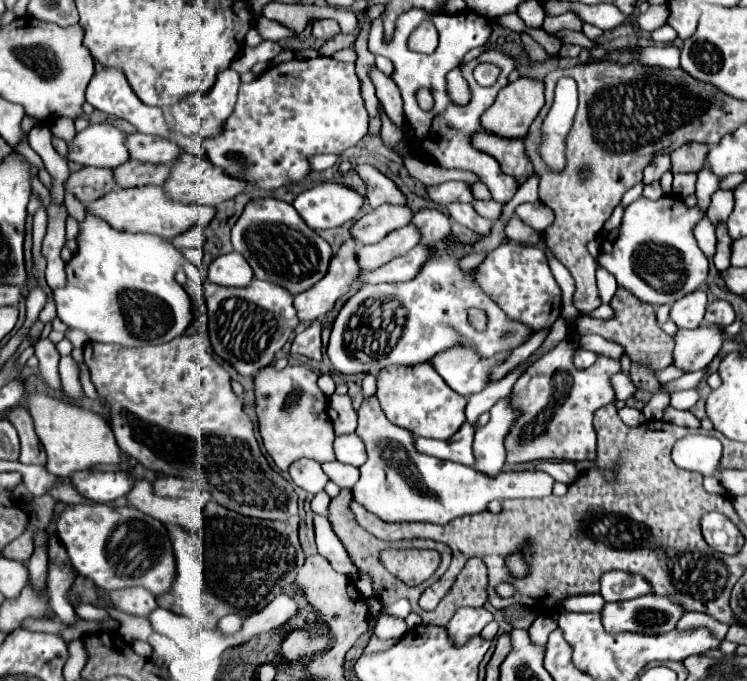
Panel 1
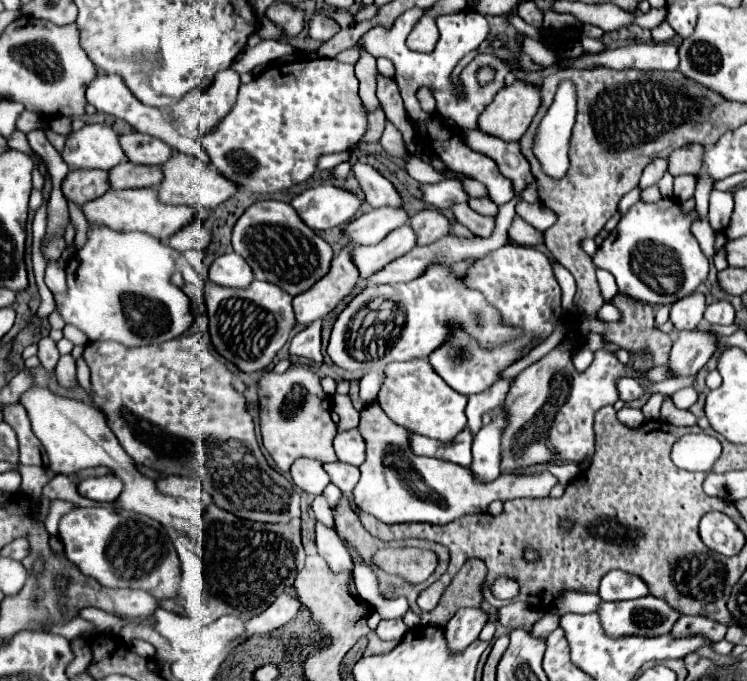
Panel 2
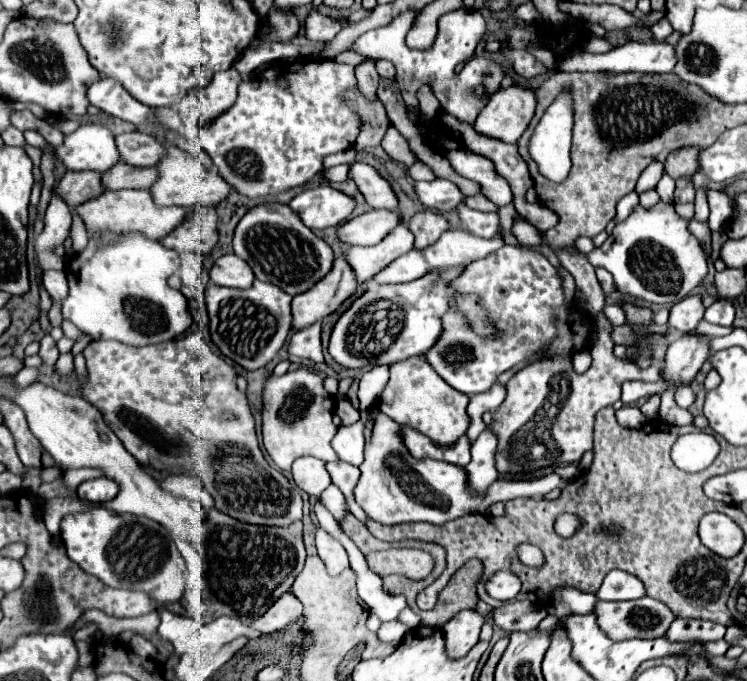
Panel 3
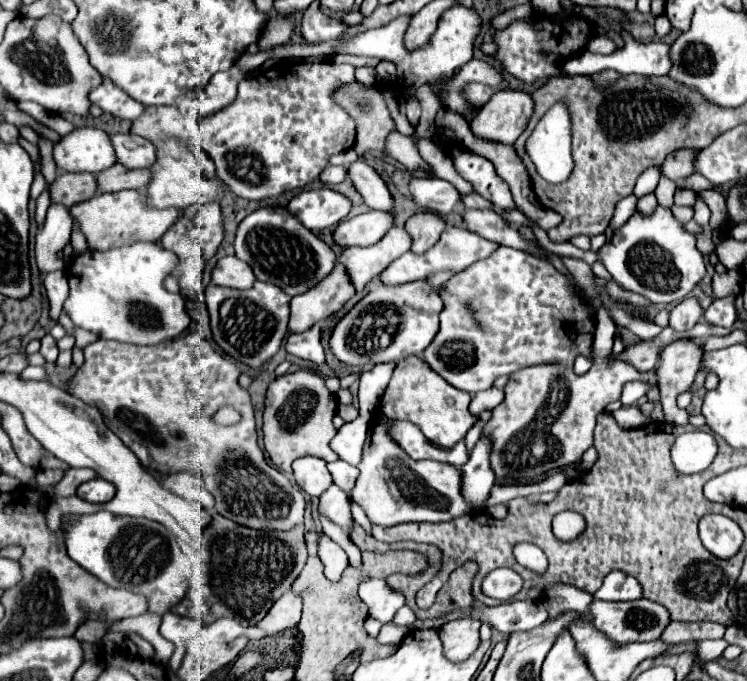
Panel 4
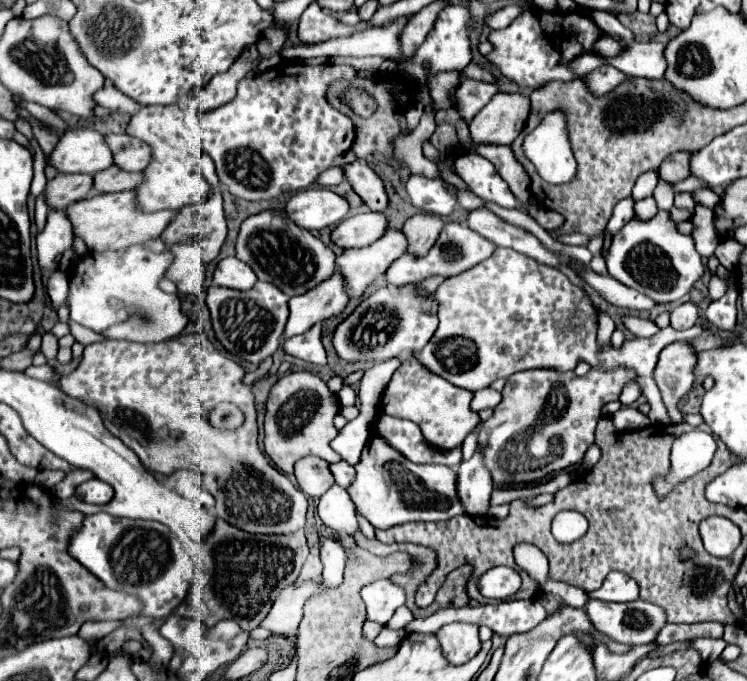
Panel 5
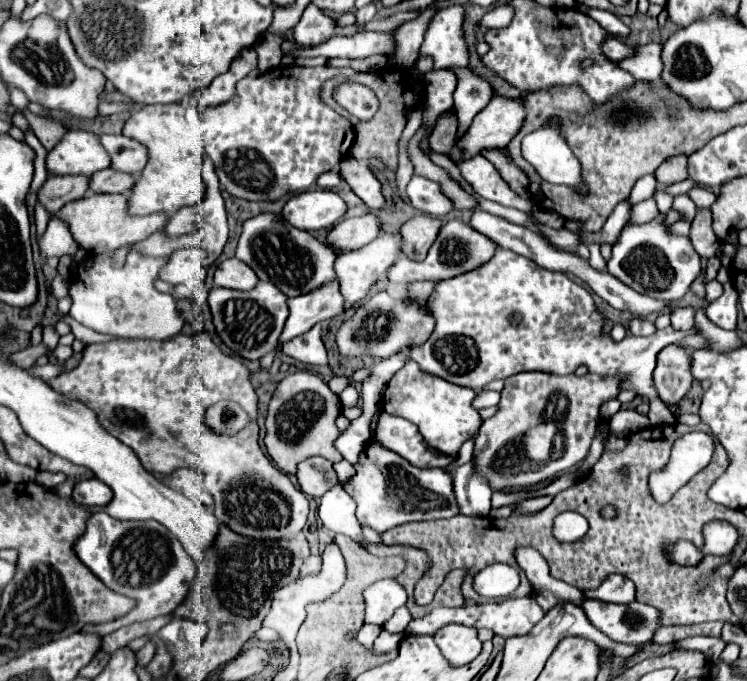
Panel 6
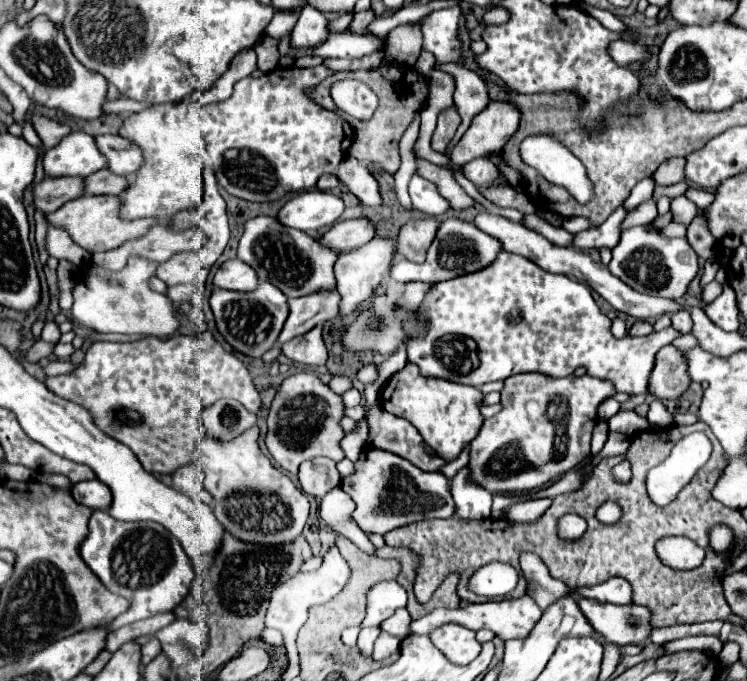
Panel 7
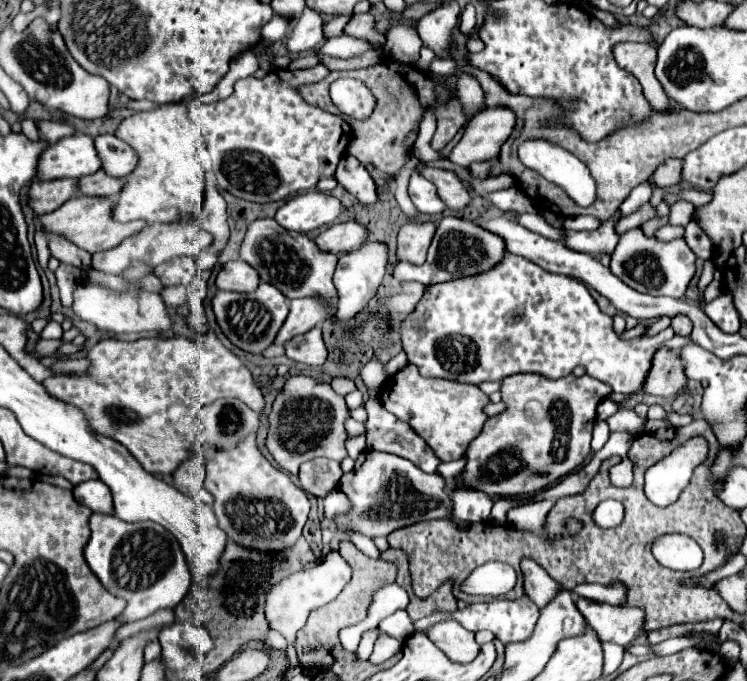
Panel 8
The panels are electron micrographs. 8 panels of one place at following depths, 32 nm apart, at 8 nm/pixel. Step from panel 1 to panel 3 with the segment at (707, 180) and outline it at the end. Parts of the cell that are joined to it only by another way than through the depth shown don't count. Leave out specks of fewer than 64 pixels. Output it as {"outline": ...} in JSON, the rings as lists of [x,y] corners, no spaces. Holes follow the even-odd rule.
{"outline":[[[704,188],[696,190],[696,202],[694,202],[694,206],[696,206],[694,218],[696,218],[698,222],[706,222],[710,212],[708,212],[708,202],[706,202],[706,190],[704,190]]]}

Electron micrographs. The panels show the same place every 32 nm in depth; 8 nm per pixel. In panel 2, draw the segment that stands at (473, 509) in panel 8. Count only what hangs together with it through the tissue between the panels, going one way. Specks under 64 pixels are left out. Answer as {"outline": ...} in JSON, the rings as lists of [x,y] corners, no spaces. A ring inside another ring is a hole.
{"outline":[[[496,408],[492,414],[492,422],[484,426],[474,438],[472,464],[468,466],[482,484],[488,484],[500,476],[500,434],[506,420],[500,408]]]}

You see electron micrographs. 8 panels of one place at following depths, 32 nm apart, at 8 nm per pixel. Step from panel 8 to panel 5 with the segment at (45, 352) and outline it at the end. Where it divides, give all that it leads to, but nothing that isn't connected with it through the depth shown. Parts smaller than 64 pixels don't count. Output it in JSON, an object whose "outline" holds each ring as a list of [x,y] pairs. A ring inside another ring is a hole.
{"outline":[[[24,348],[24,350],[20,350],[20,352],[16,352],[16,354],[10,354],[10,356],[6,356],[4,360],[2,360],[2,364],[6,366],[6,368],[10,368],[10,370],[26,370],[30,364],[32,364],[32,358],[34,358],[34,354],[36,352],[40,352],[40,350],[30,350],[30,348]]]}

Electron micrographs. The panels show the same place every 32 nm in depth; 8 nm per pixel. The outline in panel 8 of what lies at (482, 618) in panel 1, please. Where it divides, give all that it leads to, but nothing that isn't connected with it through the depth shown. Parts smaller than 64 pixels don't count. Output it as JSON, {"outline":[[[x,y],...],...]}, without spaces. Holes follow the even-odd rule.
{"outline":[[[442,620],[434,628],[426,630],[426,636],[454,662],[466,664],[474,660],[480,652],[480,646],[474,640],[474,632],[462,628],[456,620]]]}

